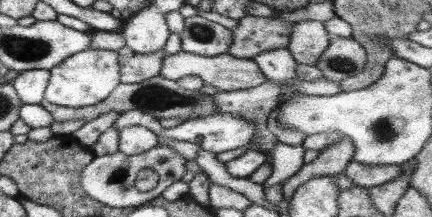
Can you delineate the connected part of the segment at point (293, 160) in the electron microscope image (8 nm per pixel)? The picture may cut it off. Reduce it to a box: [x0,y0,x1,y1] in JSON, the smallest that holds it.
[262,141,303,190]

